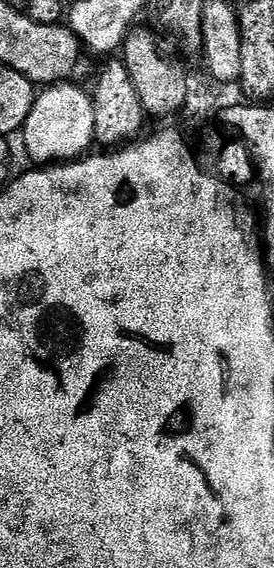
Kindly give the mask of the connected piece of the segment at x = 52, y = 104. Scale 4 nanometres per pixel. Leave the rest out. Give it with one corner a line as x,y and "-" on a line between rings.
55,82
53,85
37,92
31,112
28,113
24,126
27,153
36,155
40,159
46,157
50,159
48,161
73,161
85,156
90,149
88,148
90,142
94,139
94,127
97,128
99,126
98,112
94,110
94,100
91,92
89,90
81,91
74,83
62,82

